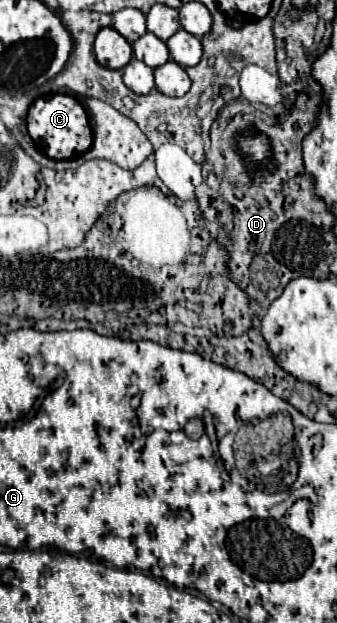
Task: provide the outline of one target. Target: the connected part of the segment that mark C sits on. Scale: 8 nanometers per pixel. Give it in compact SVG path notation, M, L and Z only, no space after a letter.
M54 94L38 98L28 112L28 134L34 140L34 146L54 158L54 160L72 160L82 156L92 144L92 128L84 106L68 94Z

